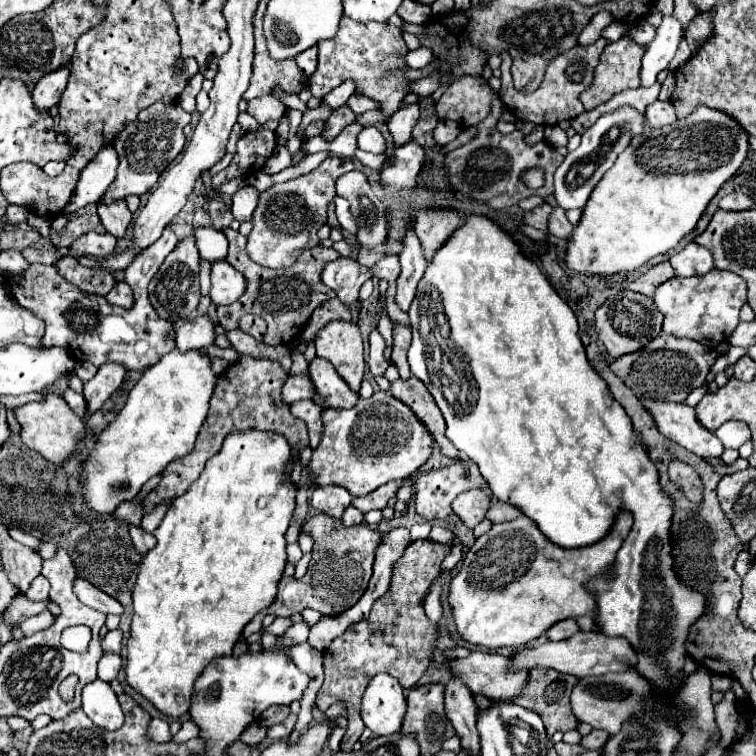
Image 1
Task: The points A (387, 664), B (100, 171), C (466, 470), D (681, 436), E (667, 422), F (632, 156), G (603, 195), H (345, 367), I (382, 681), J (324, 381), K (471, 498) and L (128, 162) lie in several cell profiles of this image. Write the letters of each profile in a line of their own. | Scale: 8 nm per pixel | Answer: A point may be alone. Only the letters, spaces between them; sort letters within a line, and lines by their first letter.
A
B
C
D E
F G
H
I
J
K
L

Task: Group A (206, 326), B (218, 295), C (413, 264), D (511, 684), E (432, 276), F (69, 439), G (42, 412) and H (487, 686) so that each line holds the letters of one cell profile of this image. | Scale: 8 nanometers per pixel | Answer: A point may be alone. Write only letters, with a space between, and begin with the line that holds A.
A
B
C
D H
E
F G

